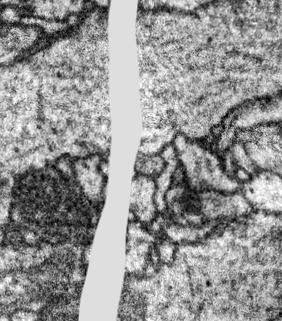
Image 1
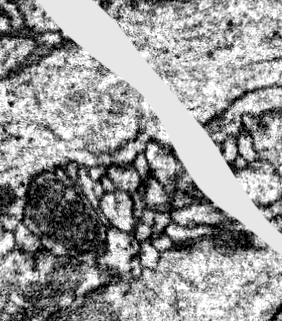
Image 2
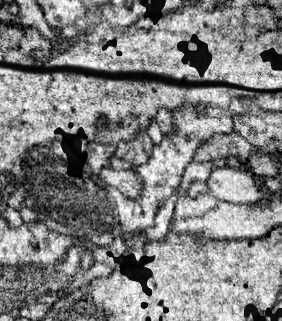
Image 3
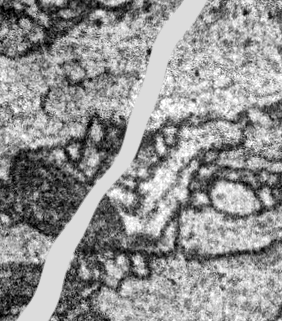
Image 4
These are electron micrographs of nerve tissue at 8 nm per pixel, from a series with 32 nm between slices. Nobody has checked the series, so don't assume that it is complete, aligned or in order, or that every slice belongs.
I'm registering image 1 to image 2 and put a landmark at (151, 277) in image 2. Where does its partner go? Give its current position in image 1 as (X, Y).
(170, 272)

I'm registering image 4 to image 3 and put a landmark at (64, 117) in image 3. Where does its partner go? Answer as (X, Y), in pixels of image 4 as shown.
(60, 127)

